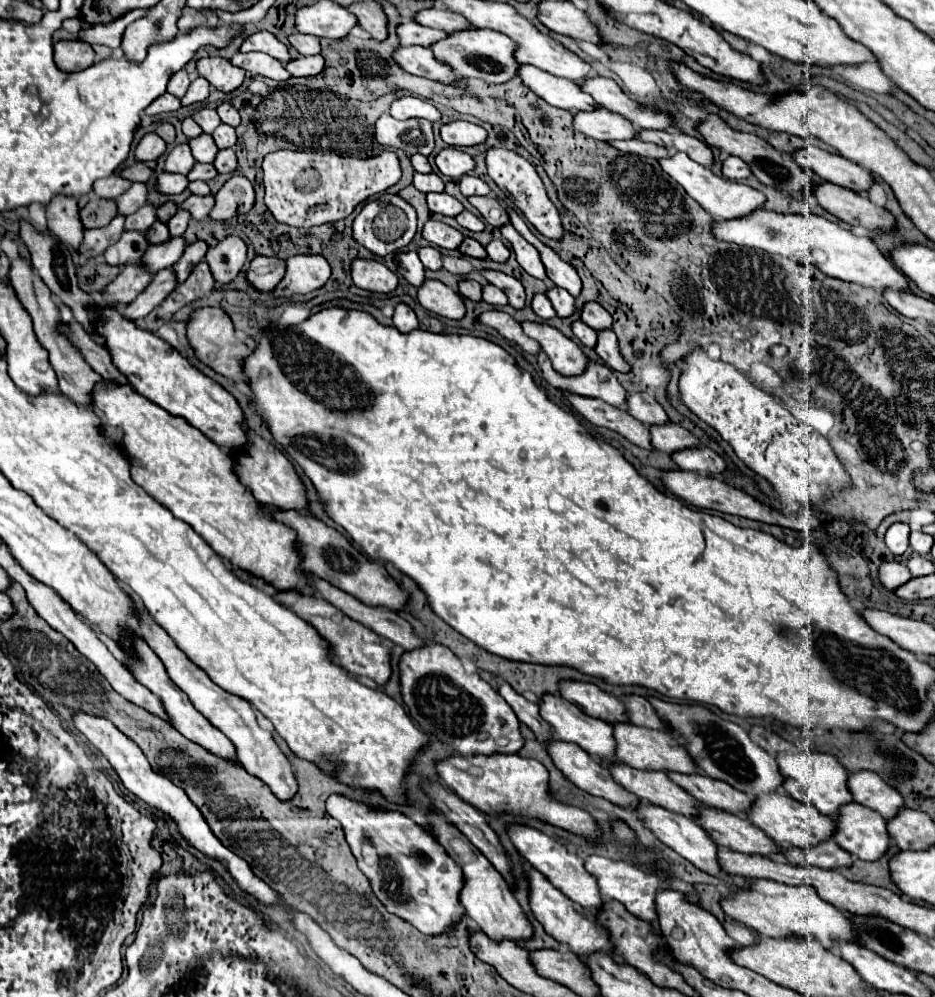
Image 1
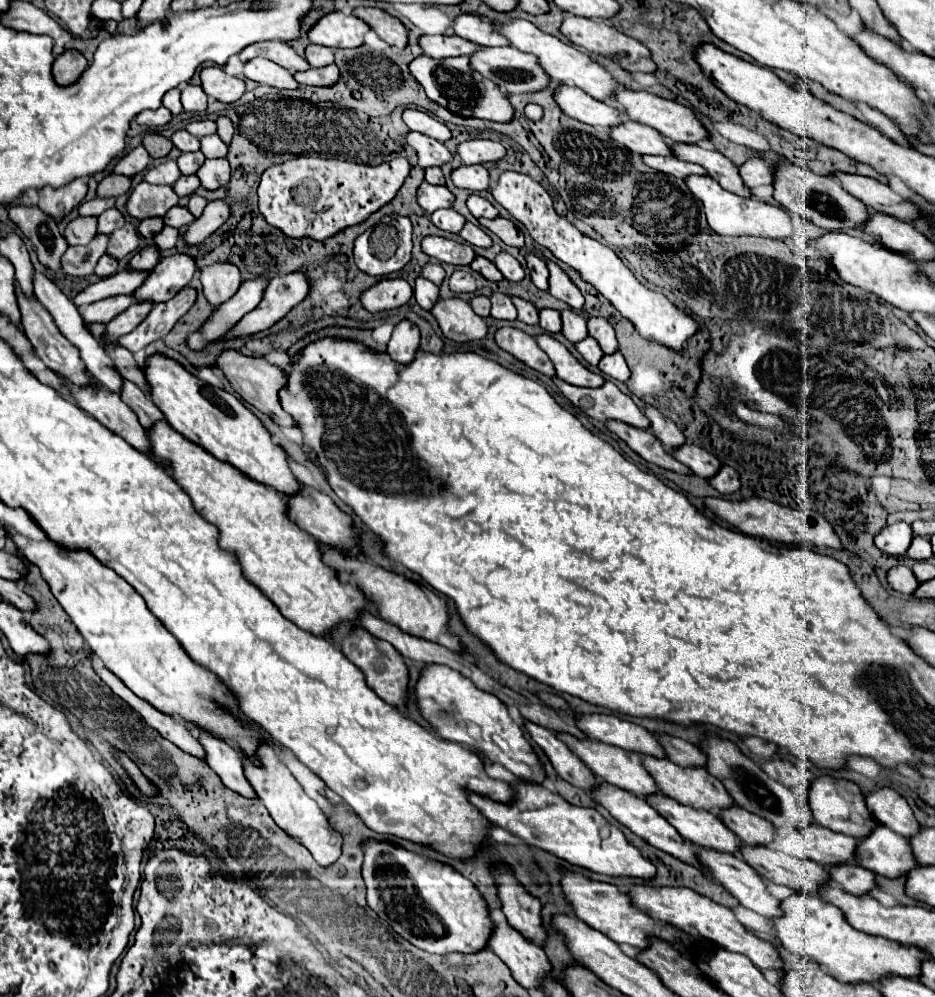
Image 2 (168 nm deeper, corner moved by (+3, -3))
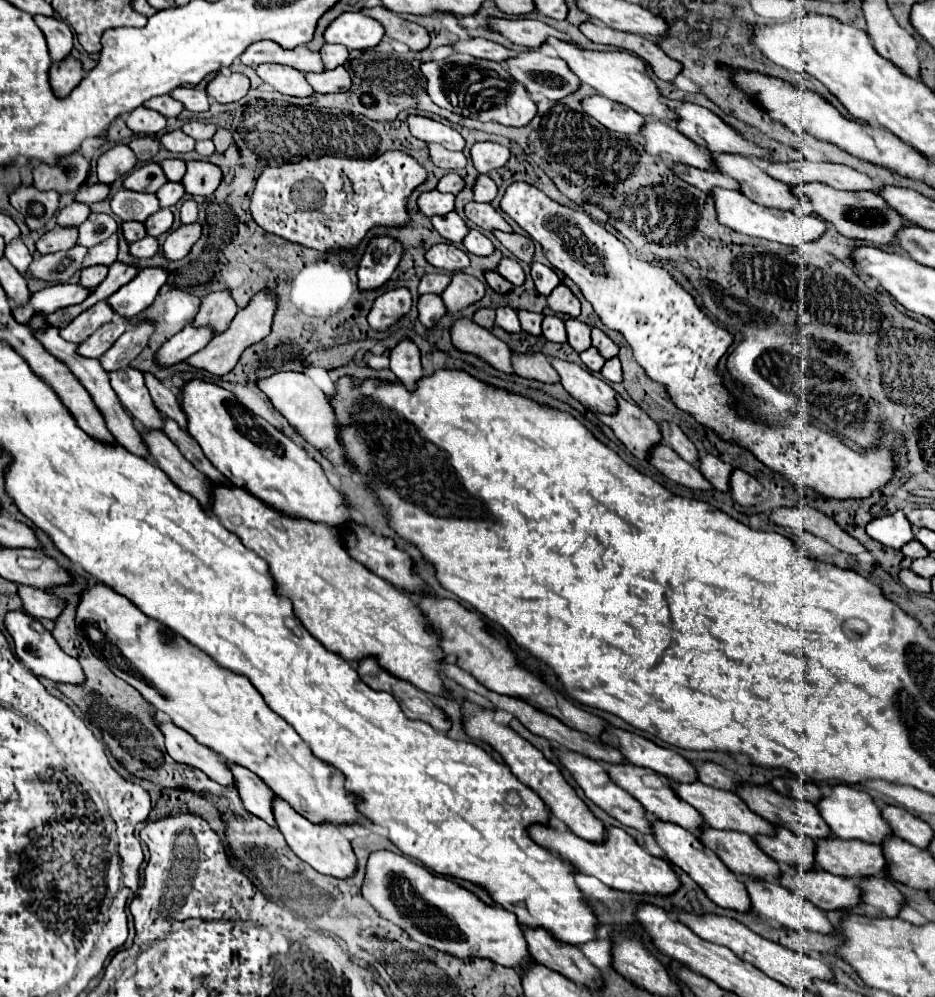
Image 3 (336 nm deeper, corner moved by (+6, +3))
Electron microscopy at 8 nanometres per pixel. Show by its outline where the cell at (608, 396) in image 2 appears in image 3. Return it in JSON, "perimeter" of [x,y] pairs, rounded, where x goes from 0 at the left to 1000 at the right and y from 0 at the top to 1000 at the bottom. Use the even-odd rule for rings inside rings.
{"perimeter":[[[663,399],[663,409],[655,417],[637,415],[648,427],[652,427],[659,439],[684,461],[695,459],[695,451],[706,445],[704,425],[680,405]]]}

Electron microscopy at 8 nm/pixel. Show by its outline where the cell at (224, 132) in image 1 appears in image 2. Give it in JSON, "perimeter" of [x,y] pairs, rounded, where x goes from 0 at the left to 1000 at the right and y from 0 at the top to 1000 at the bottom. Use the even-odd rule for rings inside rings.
{"perimeter":[[[234,134],[215,138],[215,152],[219,154],[219,158],[239,158],[243,156],[243,150],[245,146],[239,144],[239,140],[234,140]]]}

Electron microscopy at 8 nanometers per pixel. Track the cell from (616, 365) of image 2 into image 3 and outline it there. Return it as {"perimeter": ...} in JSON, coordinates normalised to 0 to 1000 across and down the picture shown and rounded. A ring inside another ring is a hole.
{"perimeter":[[[652,359],[648,361],[646,369],[644,369],[644,377],[652,383],[665,383],[665,369],[663,369],[663,361],[661,359]]]}

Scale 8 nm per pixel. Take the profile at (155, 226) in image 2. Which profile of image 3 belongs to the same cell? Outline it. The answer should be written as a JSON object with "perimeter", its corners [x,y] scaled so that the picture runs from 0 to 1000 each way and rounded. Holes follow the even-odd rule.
{"perimeter":[[[130,223],[130,235],[133,235],[133,241],[141,245],[148,239],[154,239],[156,231],[154,231],[154,225],[150,223]]]}

